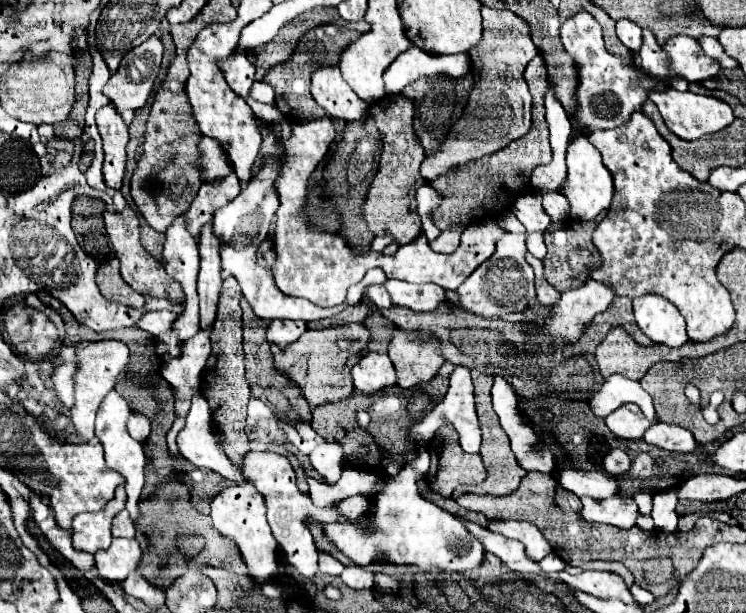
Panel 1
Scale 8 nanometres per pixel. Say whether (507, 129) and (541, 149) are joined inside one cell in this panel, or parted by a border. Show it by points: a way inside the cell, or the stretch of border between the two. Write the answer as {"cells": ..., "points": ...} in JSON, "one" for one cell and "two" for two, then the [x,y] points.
{"cells":"two","points":[[465,164],[480,160],[485,156],[490,156],[529,132],[532,124],[532,96],[525,78]]}

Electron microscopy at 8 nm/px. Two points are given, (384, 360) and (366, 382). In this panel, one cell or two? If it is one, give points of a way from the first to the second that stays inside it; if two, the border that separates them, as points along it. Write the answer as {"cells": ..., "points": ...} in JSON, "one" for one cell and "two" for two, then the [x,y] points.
{"cells":"one","points":[[379,374]]}

